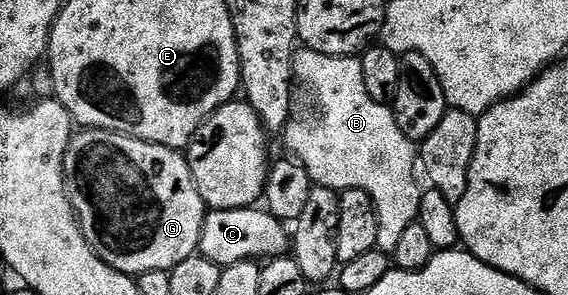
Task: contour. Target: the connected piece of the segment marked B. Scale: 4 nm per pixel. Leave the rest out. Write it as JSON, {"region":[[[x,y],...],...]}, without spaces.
{"region":[[[304,48],[296,51],[293,59],[293,72],[298,83],[301,82],[309,89],[309,94],[313,97],[313,102],[317,105],[317,115],[314,118],[305,118],[302,122],[298,120],[290,121],[289,125],[283,131],[283,139],[289,145],[289,150],[294,159],[300,162],[302,166],[307,168],[307,172],[311,176],[311,180],[319,186],[326,186],[335,191],[343,190],[362,190],[367,192],[367,196],[371,196],[371,200],[377,209],[379,216],[379,240],[377,241],[377,249],[384,252],[384,254],[392,255],[393,250],[398,246],[399,239],[403,237],[403,232],[407,228],[411,228],[411,224],[417,221],[419,216],[419,208],[421,207],[421,196],[423,193],[422,187],[417,187],[417,174],[419,170],[419,150],[418,147],[409,139],[403,132],[403,128],[399,128],[399,124],[395,120],[392,109],[389,106],[379,104],[375,100],[371,100],[371,95],[367,92],[367,84],[363,84],[363,68],[361,67],[360,57],[350,56],[348,58],[340,58],[339,56],[327,56],[323,52],[315,52],[314,50],[307,50]]]}

